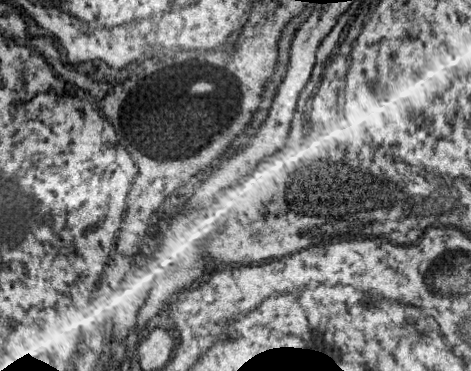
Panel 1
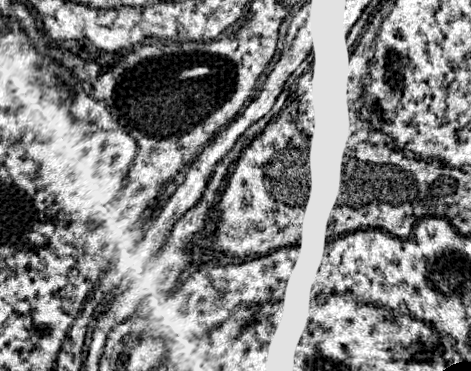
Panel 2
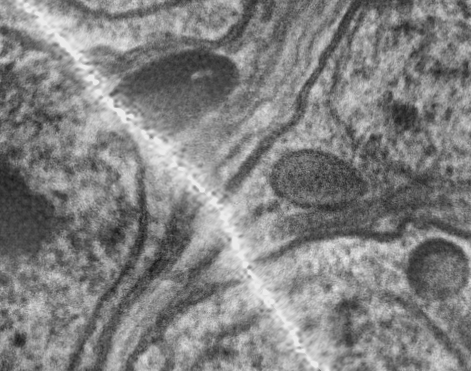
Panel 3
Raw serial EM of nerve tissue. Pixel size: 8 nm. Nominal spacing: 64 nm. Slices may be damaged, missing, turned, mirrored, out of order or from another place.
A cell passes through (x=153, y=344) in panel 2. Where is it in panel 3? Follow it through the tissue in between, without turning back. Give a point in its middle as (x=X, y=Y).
(x=148, y=365)

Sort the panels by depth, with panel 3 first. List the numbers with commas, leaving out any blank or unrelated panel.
3, 1, 2

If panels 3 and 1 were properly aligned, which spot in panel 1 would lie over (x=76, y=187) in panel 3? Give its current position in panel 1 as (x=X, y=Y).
(x=69, y=187)

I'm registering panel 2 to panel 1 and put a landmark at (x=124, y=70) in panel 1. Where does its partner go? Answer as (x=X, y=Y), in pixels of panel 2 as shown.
(x=117, y=53)

